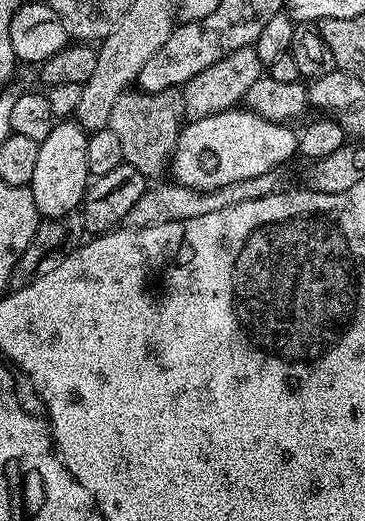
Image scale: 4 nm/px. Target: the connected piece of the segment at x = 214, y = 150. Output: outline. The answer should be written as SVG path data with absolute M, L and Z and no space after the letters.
M248 108L224 110L215 116L186 121L173 150L172 181L196 190L214 190L284 167L284 162L297 154L298 131L293 128L283 122L265 120Z

